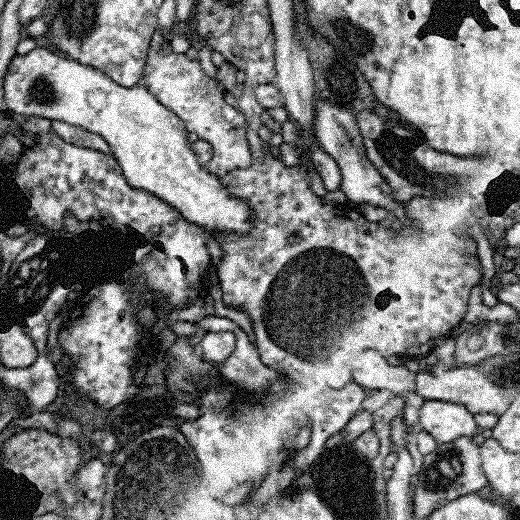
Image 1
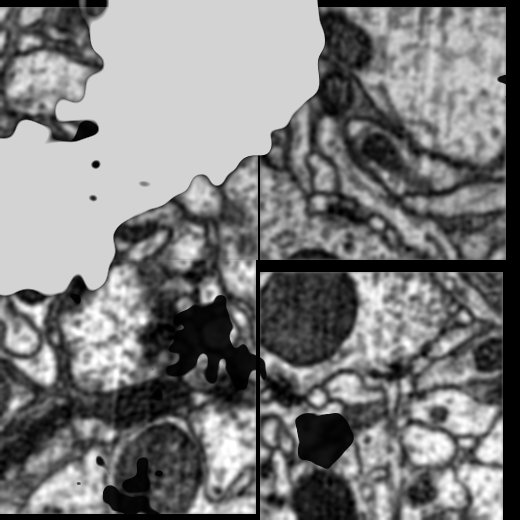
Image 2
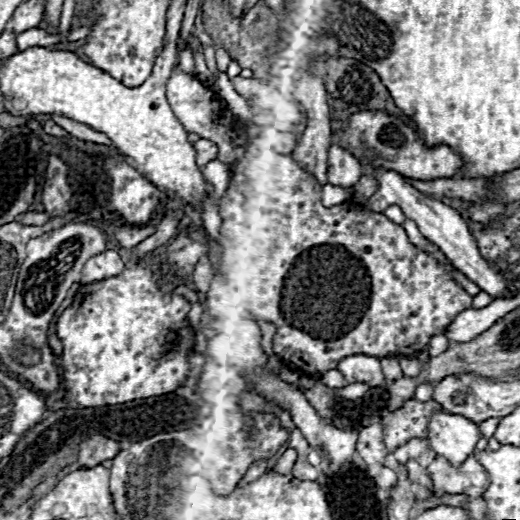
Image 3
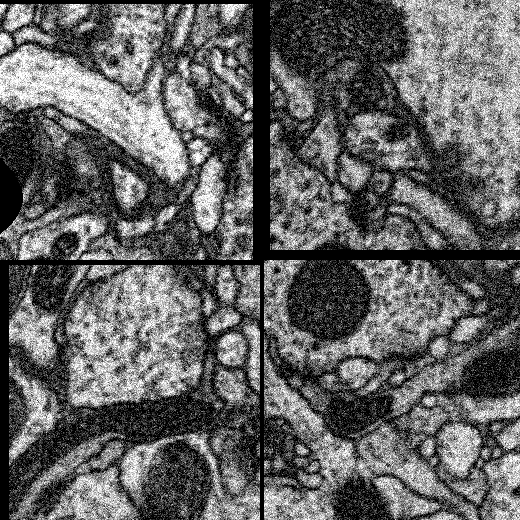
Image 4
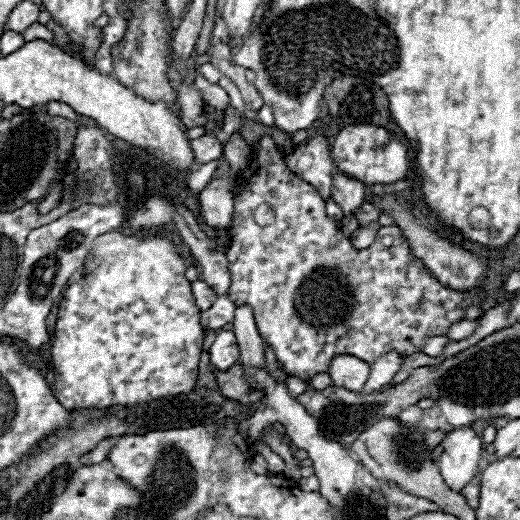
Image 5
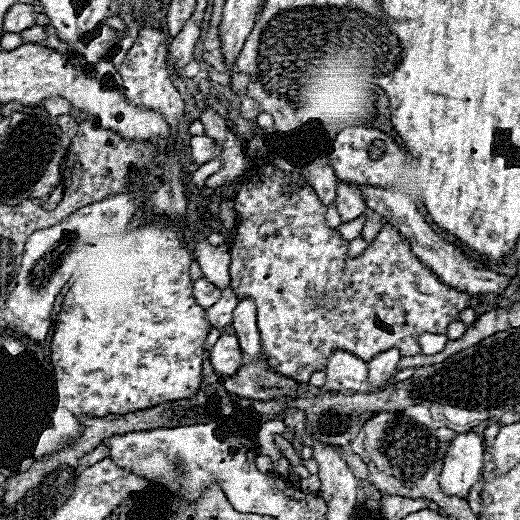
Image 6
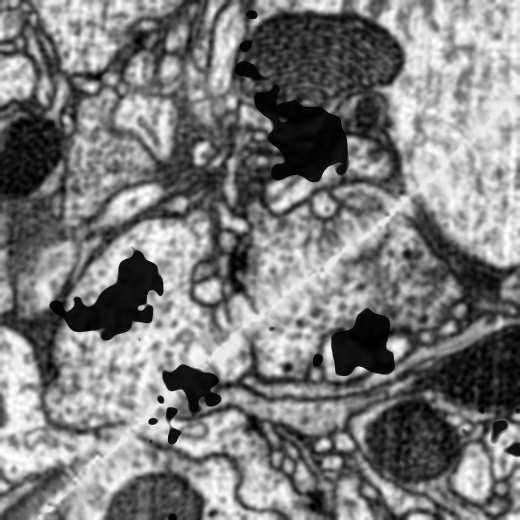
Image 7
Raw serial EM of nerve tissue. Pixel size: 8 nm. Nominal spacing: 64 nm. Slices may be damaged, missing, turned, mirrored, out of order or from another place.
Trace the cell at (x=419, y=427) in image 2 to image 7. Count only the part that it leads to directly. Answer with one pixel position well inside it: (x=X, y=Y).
(x=473, y=480)

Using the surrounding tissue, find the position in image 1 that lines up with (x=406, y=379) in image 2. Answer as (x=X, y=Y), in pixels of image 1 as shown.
(x=430, y=360)

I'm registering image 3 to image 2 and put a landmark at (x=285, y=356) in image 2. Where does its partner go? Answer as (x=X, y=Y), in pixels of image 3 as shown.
(x=305, y=338)

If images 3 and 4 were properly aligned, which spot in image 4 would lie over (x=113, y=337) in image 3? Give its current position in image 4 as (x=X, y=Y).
(x=123, y=336)

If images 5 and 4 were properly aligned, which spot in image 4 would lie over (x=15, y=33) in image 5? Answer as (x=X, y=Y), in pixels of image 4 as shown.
(x=7, y=36)

